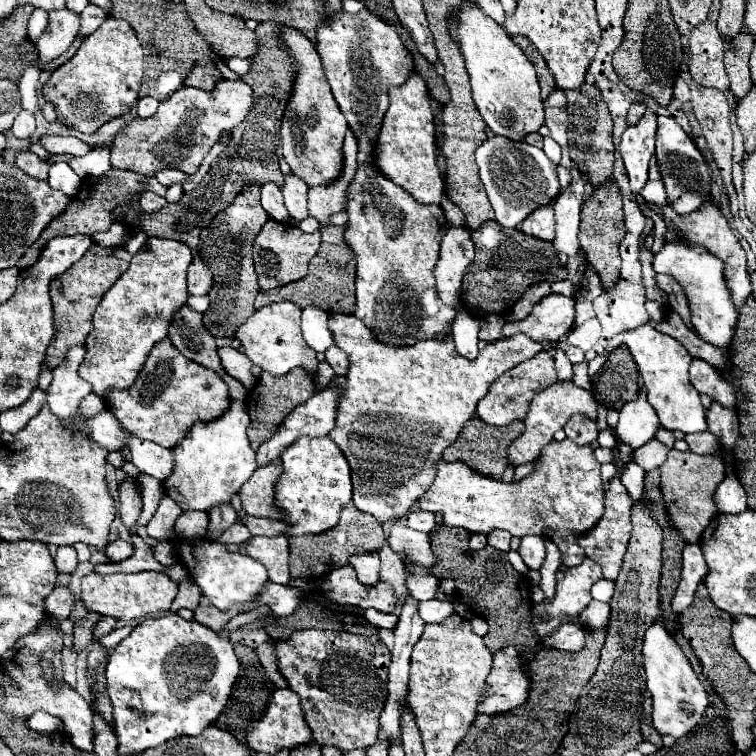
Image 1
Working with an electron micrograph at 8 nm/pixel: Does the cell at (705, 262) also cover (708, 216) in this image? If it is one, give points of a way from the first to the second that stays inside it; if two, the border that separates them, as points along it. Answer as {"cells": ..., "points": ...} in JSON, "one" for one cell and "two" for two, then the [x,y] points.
{"cells":"two","points":[[675,233],[682,234],[692,244],[703,245],[721,261],[724,261],[724,274],[727,278],[727,285],[731,290],[733,303],[739,311]]}

